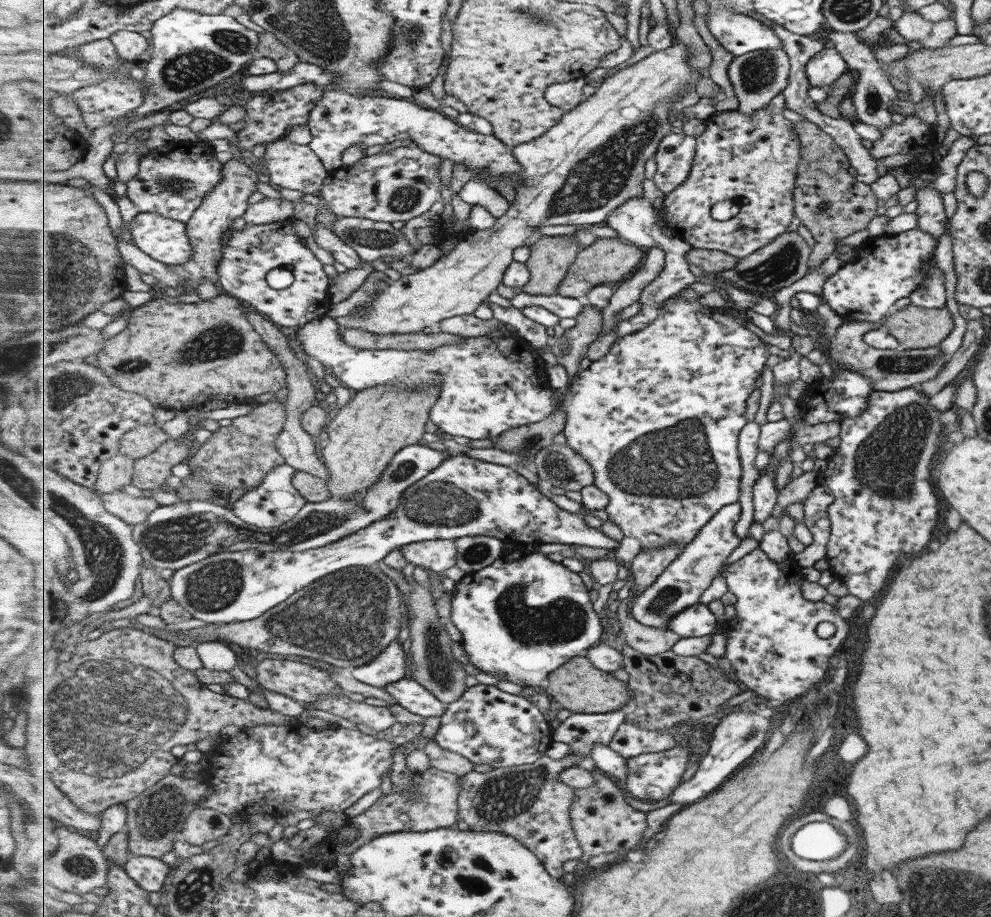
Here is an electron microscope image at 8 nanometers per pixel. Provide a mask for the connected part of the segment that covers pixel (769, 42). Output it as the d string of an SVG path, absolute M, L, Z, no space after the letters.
M727 8L711 11L708 26L713 36L736 57L755 50L784 48L783 38L774 28Z

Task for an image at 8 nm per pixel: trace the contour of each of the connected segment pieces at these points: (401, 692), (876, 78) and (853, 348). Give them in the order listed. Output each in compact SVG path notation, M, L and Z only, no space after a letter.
M406 678L394 686L385 686L385 691L392 694L401 706L425 718L442 718L450 705L414 678Z
M830 29L828 30L828 36L826 36L826 38L832 40L832 42L834 42L834 48L840 55L845 57L849 71L859 72L859 82L854 84L851 96L859 120L866 124L877 126L878 128L891 125L891 101L898 100L899 94L897 90L890 85L889 79L882 72L881 63L876 60L873 50L860 41L853 32L842 32Z
M844 321L833 339L827 342L830 363L838 368L847 368L865 376L876 391L897 391L916 387L921 382L932 380L949 361L950 355L940 355L938 347L923 349L880 350L862 341L862 336L872 329L879 329L874 322Z

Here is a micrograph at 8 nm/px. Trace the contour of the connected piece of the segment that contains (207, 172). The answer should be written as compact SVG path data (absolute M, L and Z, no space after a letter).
M170 144L150 150L141 159L140 172L128 184L128 197L140 213L160 213L187 224L224 179L225 163L216 158L214 148Z

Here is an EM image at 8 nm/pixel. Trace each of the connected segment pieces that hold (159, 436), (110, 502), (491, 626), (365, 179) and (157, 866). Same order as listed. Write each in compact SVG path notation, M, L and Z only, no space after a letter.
M161 423L140 425L124 435L121 440L121 453L137 461L150 456L170 440L170 434L166 433Z
M124 491L100 494L105 502L106 508L116 516L122 518L132 525L143 523L149 519L151 514L158 510L159 500L153 497L134 497Z
M521 548L506 552L492 566L468 574L457 583L453 593L452 621L463 632L462 645L477 668L524 687L546 688L551 673L573 658L586 655L604 638L606 620L594 610L590 590L579 572L550 560L545 553L528 552Z
M411 144L398 147L387 153L378 153L363 158L349 168L344 167L331 171L323 186L322 194L335 214L340 217L369 218L390 223L398 222L398 220L408 221L422 216L424 212L432 210L432 206L436 202L442 201L444 182L440 176L440 168L442 168L442 156L430 154L421 146Z
M130 855L124 868L140 884L140 888L146 892L160 893L170 876L172 866L153 856Z

